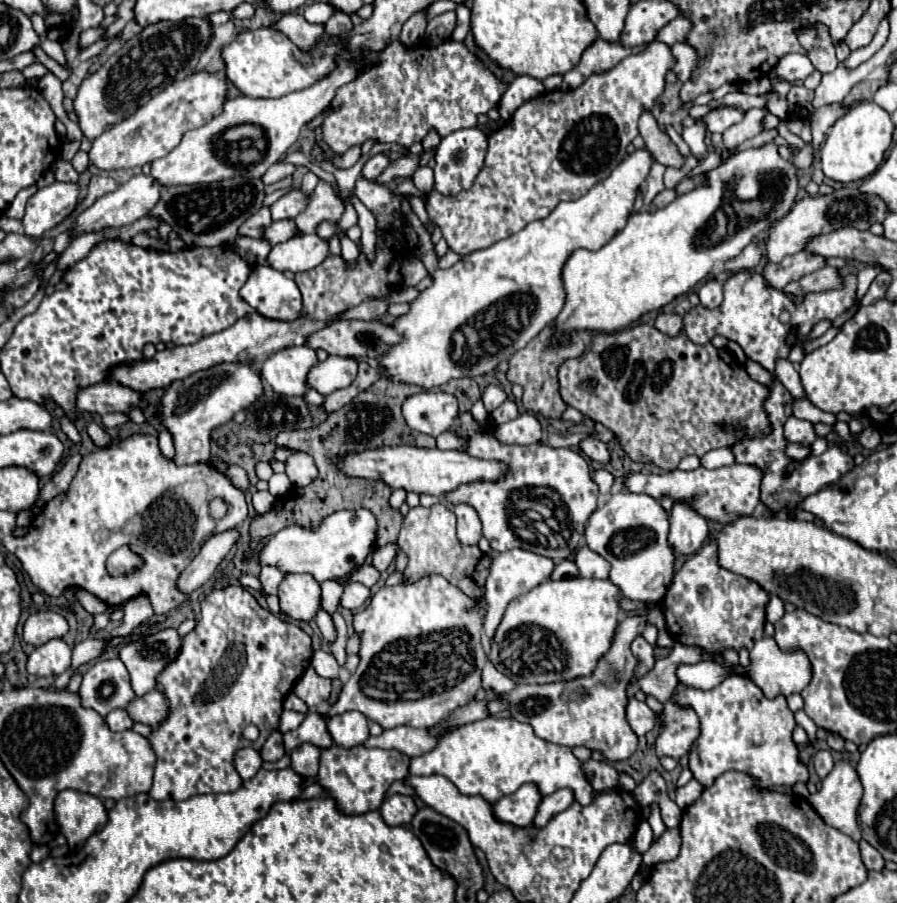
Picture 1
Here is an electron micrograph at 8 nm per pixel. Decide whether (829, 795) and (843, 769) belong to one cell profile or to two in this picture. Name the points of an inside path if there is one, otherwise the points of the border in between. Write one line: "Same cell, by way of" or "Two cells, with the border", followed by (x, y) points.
Same cell, by way of (835, 778)

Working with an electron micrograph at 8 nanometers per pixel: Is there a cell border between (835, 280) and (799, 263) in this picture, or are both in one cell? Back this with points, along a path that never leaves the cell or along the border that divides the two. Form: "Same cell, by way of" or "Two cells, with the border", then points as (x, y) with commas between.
Two cells, with the border (783, 290), (790, 282), (798, 281), (801, 277), (828, 266)

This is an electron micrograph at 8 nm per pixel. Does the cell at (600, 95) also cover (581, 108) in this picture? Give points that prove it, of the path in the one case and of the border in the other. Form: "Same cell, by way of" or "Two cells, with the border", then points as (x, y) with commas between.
Same cell, by way of (586, 97), (584, 111)

